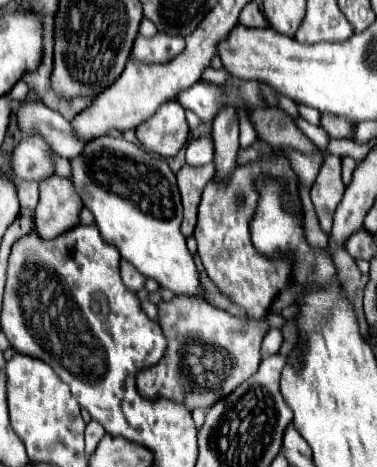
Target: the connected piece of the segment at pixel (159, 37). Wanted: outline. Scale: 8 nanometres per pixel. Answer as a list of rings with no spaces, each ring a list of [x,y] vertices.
[[[156,32],[156,36],[146,38],[142,34],[136,36],[130,60],[152,64],[152,62],[168,62],[184,50],[184,38],[182,36],[170,36],[166,32]]]

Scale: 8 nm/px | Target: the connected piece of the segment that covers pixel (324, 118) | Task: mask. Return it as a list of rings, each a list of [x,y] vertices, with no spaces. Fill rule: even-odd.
[[[321,114],[320,126],[330,134],[330,140],[351,139],[351,129],[353,125],[353,122],[345,118]]]

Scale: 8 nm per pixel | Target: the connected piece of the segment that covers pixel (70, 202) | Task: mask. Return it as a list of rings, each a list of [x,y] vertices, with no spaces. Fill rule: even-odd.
[[[48,176],[40,180],[40,202],[36,206],[36,230],[40,236],[58,236],[78,224],[80,198],[72,192],[68,178]]]

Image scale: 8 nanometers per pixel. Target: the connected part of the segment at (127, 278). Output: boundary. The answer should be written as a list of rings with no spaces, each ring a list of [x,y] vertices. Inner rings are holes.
[[[122,260],[120,270],[122,270],[122,280],[124,280],[124,284],[126,284],[128,290],[138,292],[140,288],[144,288],[144,282],[146,282],[148,278],[146,278],[144,274],[136,272],[136,268],[132,268],[132,264],[128,264],[126,260]]]

